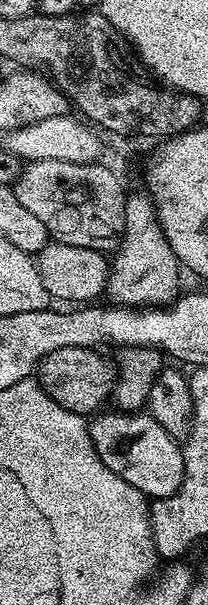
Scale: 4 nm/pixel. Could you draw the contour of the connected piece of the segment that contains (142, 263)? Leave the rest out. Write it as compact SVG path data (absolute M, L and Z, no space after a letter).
M130 192L126 196L124 231L121 232L120 242L113 255L104 291L104 296L112 304L164 307L177 300L182 270L179 268L175 251L171 251L171 243L167 243L165 232L157 219L157 209L153 205L153 200L146 192Z

